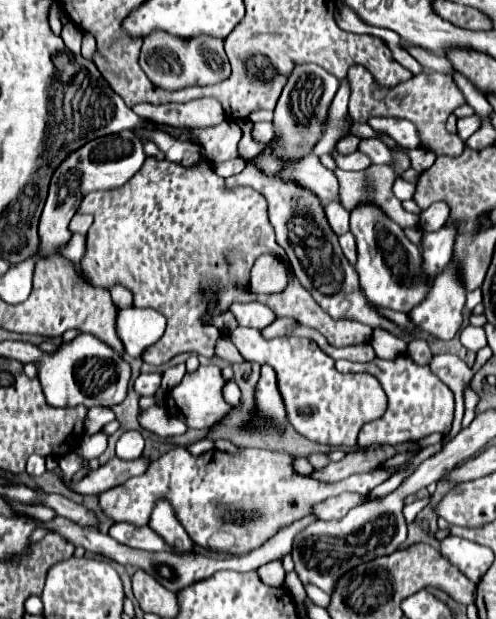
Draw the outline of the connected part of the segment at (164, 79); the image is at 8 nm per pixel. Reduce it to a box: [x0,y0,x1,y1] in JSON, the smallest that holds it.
[139,32,231,90]

